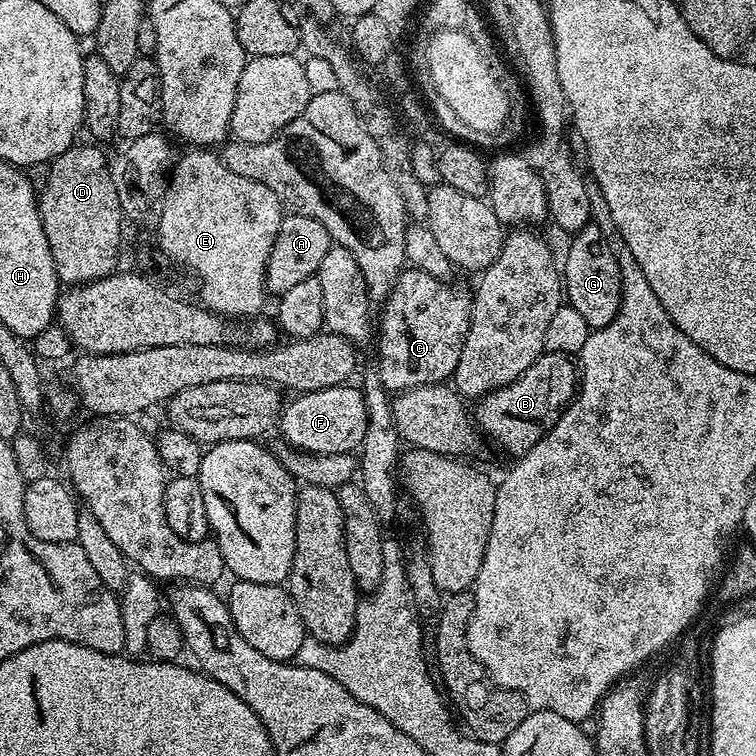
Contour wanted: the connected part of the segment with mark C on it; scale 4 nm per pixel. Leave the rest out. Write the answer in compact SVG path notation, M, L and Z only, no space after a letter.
M408 266L384 301L376 356L380 359L380 377L389 393L405 392L423 384L438 384L455 373L470 326L472 302L450 284Z

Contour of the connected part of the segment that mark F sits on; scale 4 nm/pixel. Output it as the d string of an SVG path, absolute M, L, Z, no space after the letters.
M341 386L297 395L293 404L283 405L278 419L278 431L283 439L301 452L318 454L355 453L366 434L366 402L359 387Z

